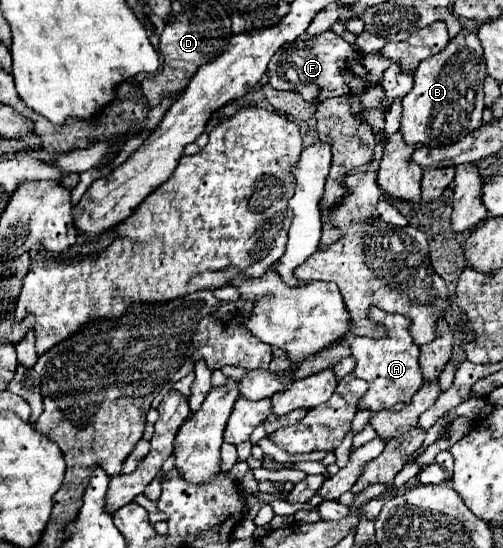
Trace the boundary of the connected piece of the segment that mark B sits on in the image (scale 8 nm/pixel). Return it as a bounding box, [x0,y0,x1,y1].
[400,29,486,147]

